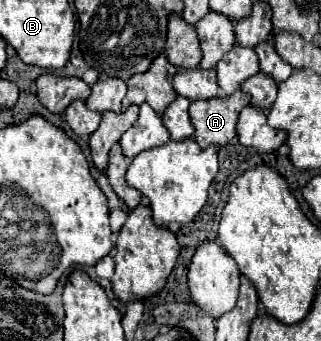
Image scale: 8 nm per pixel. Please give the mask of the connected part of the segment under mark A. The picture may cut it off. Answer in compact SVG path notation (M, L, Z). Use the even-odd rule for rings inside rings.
M236 91L234 95L222 99L208 99L190 103L190 119L194 125L194 139L200 149L210 145L224 147L236 137L236 121L240 111L248 105L248 95Z

